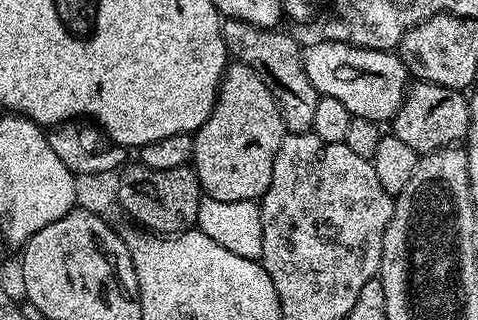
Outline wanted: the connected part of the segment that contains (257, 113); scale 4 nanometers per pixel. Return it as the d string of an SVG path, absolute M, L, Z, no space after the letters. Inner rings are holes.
M230 62L225 68L225 74L221 77L221 85L217 92L217 104L213 107L213 112L193 135L191 166L197 172L202 192L215 201L260 200L271 185L273 162L286 134L281 111L277 107L277 102L273 100L273 94L267 89L267 85L263 85L259 73L255 73L255 69L242 63Z

